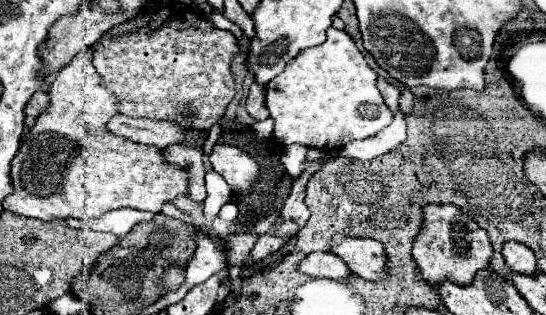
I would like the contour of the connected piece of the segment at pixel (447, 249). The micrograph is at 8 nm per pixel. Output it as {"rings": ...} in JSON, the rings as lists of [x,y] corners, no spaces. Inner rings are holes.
{"rings":[[[427,205],[423,215],[423,229],[413,243],[413,259],[419,263],[427,285],[439,287],[443,281],[457,285],[473,283],[473,275],[489,267],[493,257],[493,247],[487,239],[487,233],[479,229],[475,221],[461,213],[455,205]]]}

